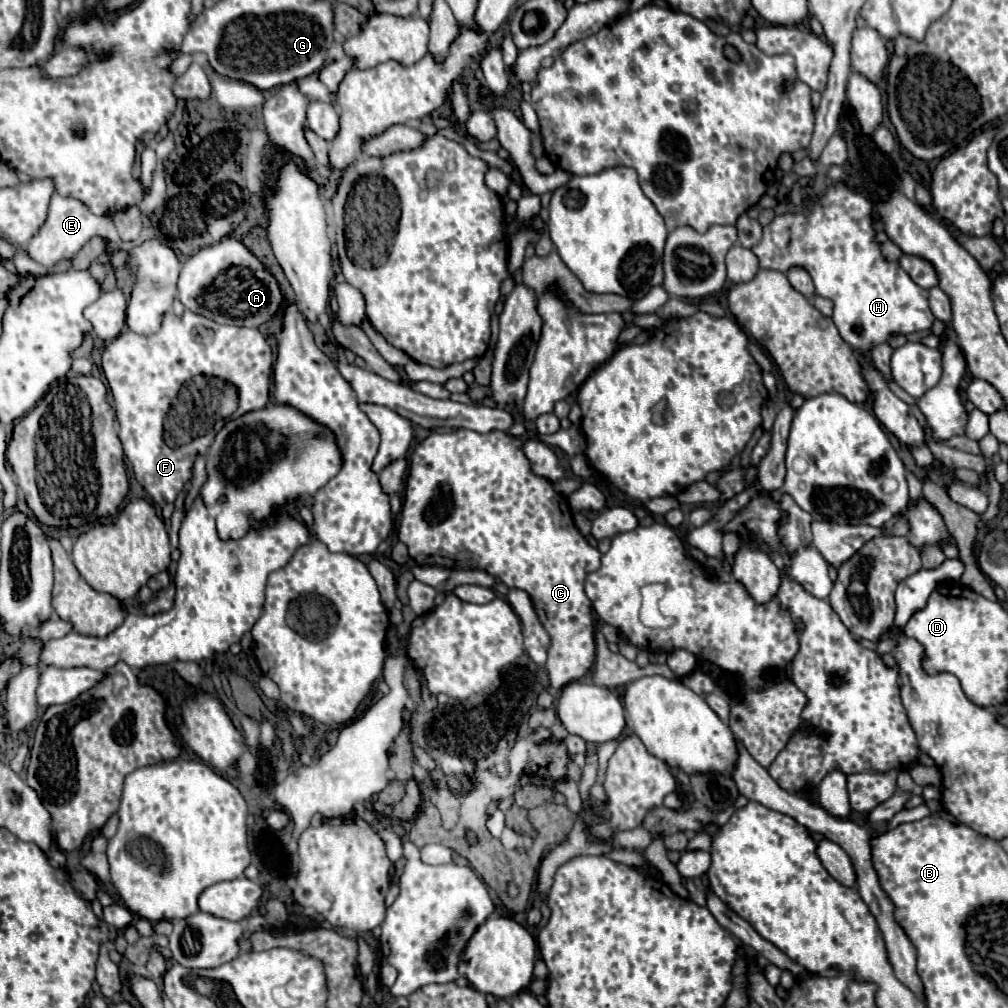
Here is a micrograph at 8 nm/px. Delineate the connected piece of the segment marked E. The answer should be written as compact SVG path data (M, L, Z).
M58 193L52 195L50 199L50 209L48 209L48 219L46 223L42 225L42 229L30 239L30 243L26 245L26 253L30 259L34 259L36 263L44 265L46 269L56 265L58 261L62 259L72 259L80 249L82 245L92 239L94 235L98 237L104 237L110 247L108 247L108 253L112 251L118 251L120 249L120 239L118 239L118 233L116 233L116 227L110 223L110 219L106 217L98 217L94 215L84 203L80 203L78 199L70 199L70 197L62 197Z

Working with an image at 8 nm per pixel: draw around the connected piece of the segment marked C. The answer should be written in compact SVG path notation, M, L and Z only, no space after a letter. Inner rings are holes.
M468 429L430 433L410 457L398 539L406 543L410 557L418 565L482 569L510 589L526 591L532 597L542 627L552 639L546 669L554 691L560 691L566 683L578 681L588 673L594 663L596 645L594 613L592 603L588 603L584 595L584 579L600 567L602 555L576 531L568 499L554 491L552 481L532 473L530 461L522 451L522 439L504 431L490 431L486 435Z

